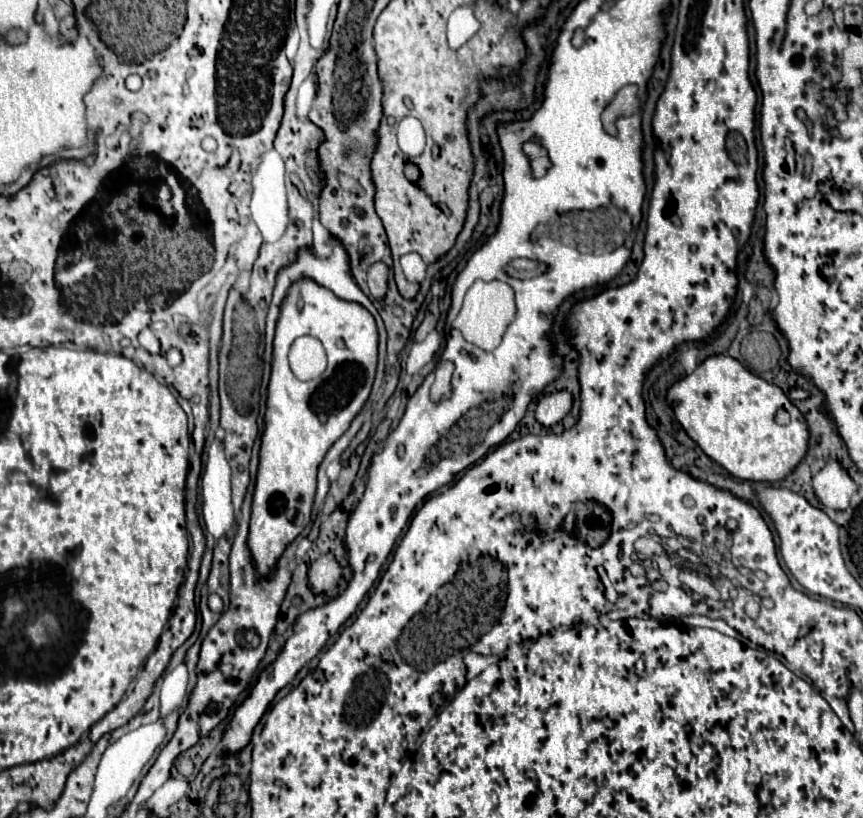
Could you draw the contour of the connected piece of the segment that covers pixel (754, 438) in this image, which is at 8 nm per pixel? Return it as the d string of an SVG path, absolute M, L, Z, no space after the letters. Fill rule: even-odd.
M728 355L708 357L694 373L674 383L666 399L700 449L738 479L782 481L808 451L810 433L800 409L778 385L750 373Z

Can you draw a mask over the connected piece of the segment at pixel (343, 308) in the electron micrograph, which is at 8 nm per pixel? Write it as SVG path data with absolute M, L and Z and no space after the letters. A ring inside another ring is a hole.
M312 279L296 281L290 287L288 297L282 303L280 319L276 325L274 337L274 359L272 359L272 377L268 385L268 401L266 401L266 425L262 435L260 449L260 467L256 477L254 501L252 501L252 517L250 517L250 533L248 533L248 549L252 555L254 569L260 577L270 577L276 569L276 563L284 549L304 531L310 523L314 493L316 493L316 469L324 459L326 451L334 445L334 441L350 427L352 419L364 407L378 365L378 329L374 317L358 303L342 301L332 291L316 285ZM310 335L316 337L328 355L328 369L324 371L320 381L300 381L294 377L288 365L288 351L296 337Z

